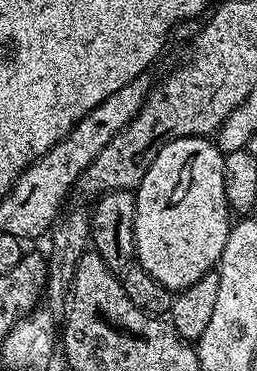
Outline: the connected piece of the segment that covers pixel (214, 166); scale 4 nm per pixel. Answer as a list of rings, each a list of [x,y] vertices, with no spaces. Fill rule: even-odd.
[[[178,137],[176,141],[168,141],[165,147],[161,147],[157,159],[153,159],[149,171],[145,171],[145,179],[141,179],[139,188],[134,190],[135,202],[137,203],[137,211],[135,212],[135,255],[137,265],[143,268],[145,272],[148,272],[157,283],[163,284],[167,289],[180,291],[189,288],[191,284],[196,283],[203,275],[212,272],[218,266],[221,259],[221,251],[225,251],[225,239],[231,230],[233,217],[229,212],[225,195],[224,156],[214,140],[206,137]]]

